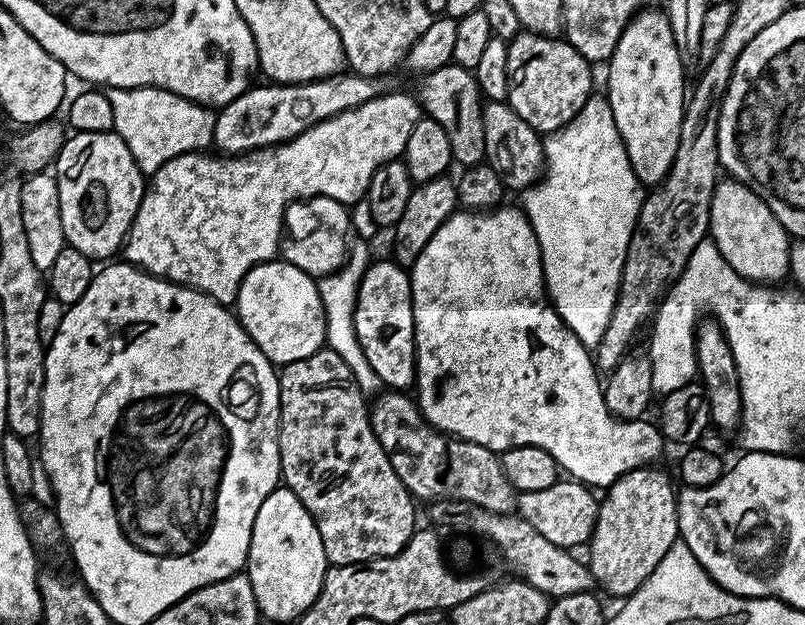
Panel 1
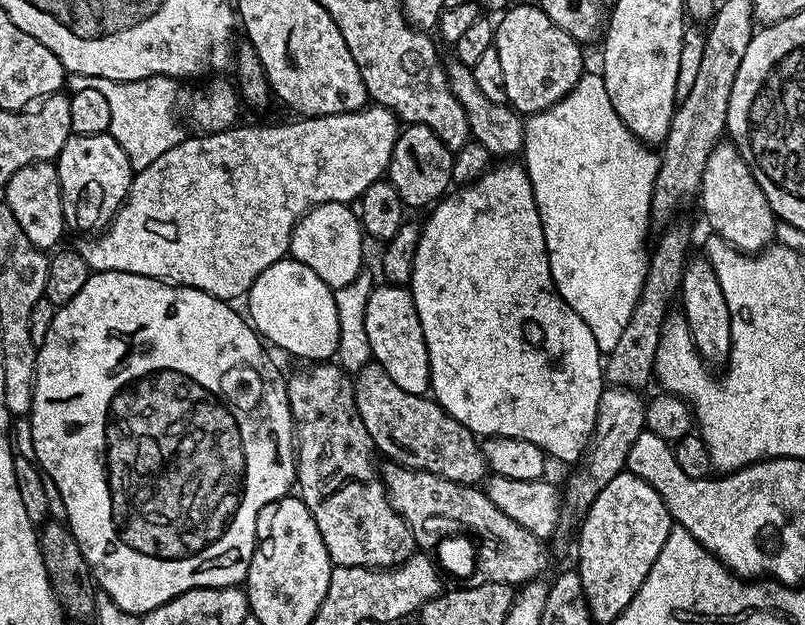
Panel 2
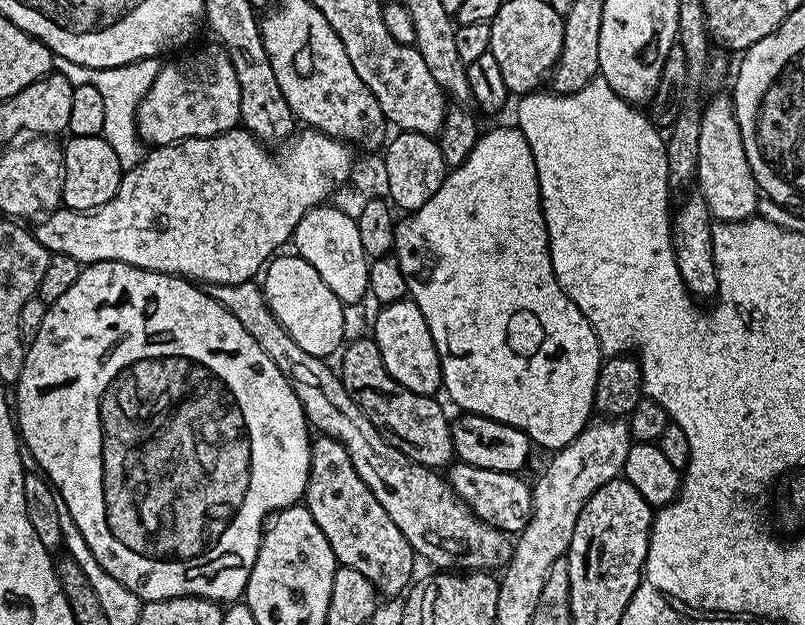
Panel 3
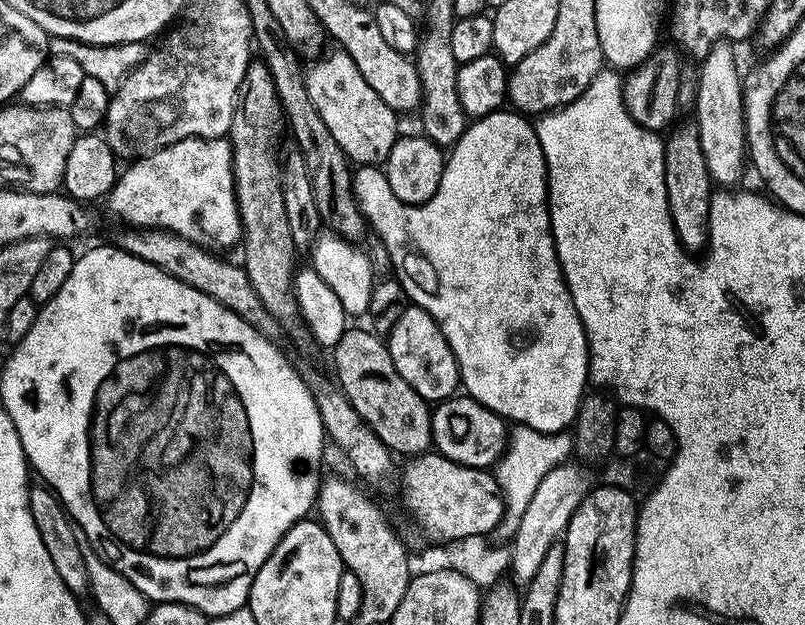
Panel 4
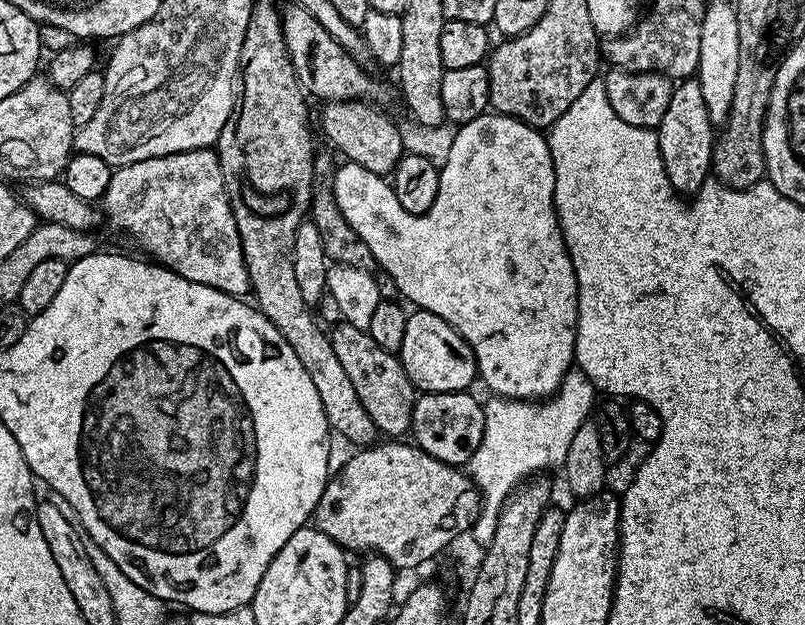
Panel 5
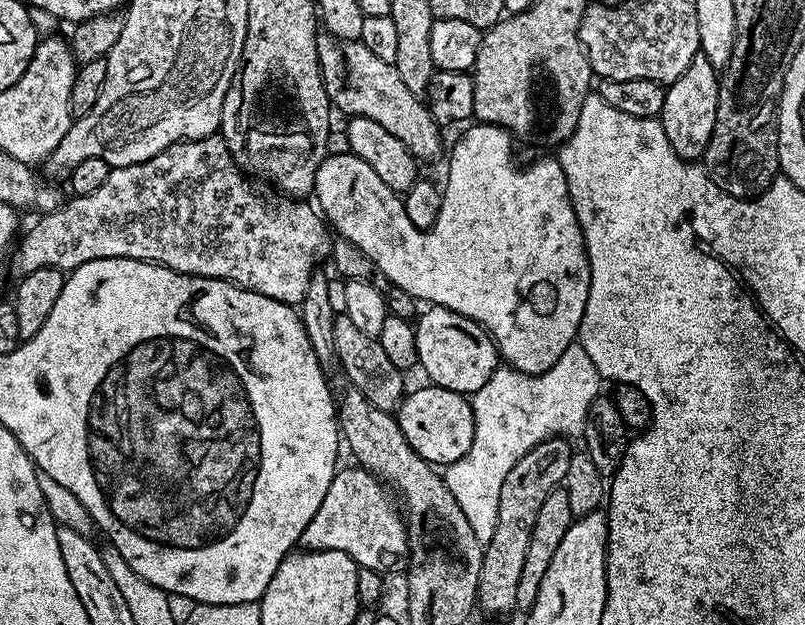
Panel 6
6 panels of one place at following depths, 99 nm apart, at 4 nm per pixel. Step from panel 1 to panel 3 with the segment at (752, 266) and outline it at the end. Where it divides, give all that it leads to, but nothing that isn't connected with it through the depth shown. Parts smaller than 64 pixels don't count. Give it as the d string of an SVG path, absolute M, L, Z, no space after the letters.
M731 95L716 96L703 105L698 130L696 180L699 195L704 197L717 221L750 220L757 215L756 203L762 200L762 193L756 187L756 175L750 170L746 146L742 146L742 130L736 121L736 106Z

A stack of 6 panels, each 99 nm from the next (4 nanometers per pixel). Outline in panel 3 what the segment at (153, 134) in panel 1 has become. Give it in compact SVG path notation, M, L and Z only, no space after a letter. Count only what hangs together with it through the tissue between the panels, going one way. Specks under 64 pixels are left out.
M61 56L55 57L55 71L65 76L72 85L98 86L106 109L106 119L102 121L102 135L106 142L110 142L110 150L114 150L121 169L127 170L138 166L145 158L146 145L136 132L136 107L140 105L140 99L148 93L150 86L154 86L154 78L158 78L161 67L161 61L155 56L117 68L87 68Z

